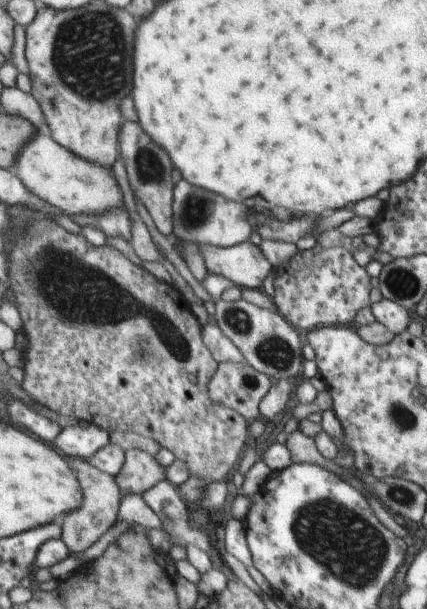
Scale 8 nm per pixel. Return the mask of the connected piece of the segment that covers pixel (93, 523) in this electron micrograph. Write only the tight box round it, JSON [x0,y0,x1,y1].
[60,456,120,554]

